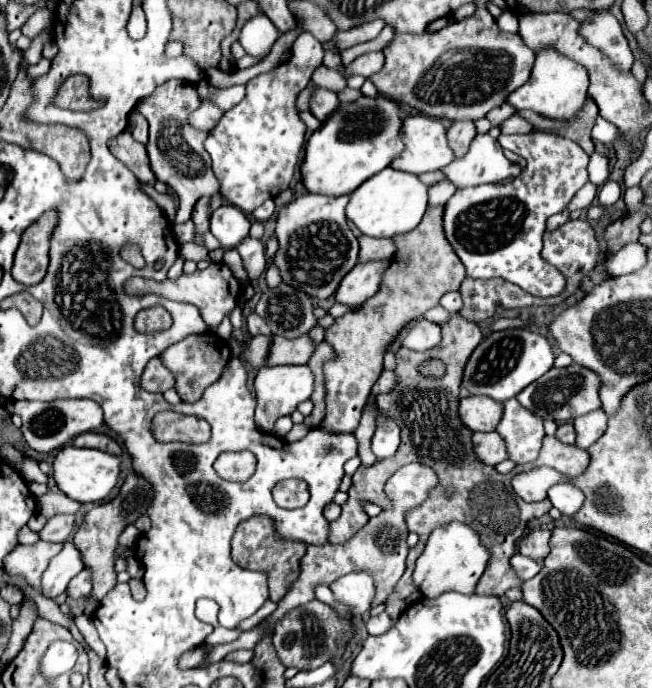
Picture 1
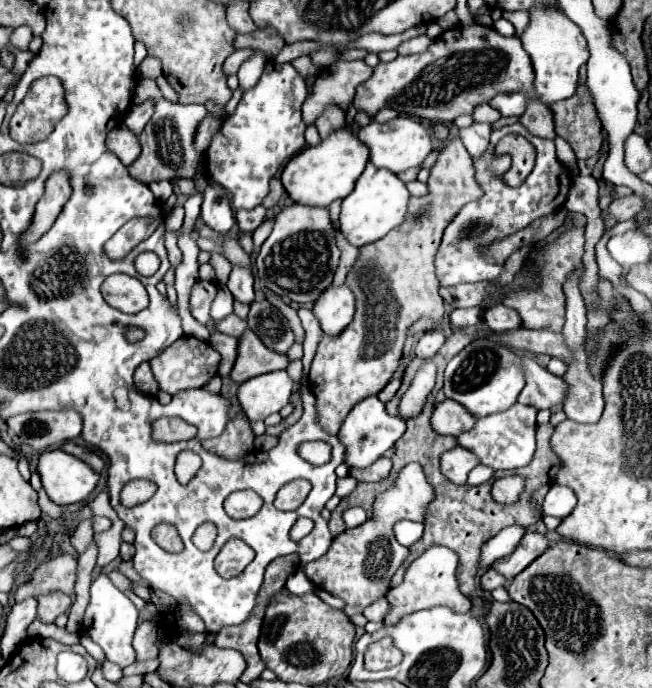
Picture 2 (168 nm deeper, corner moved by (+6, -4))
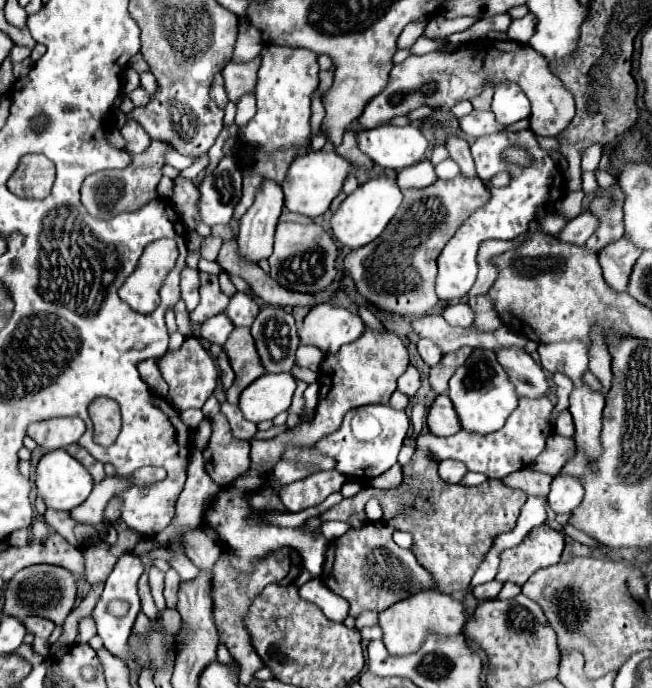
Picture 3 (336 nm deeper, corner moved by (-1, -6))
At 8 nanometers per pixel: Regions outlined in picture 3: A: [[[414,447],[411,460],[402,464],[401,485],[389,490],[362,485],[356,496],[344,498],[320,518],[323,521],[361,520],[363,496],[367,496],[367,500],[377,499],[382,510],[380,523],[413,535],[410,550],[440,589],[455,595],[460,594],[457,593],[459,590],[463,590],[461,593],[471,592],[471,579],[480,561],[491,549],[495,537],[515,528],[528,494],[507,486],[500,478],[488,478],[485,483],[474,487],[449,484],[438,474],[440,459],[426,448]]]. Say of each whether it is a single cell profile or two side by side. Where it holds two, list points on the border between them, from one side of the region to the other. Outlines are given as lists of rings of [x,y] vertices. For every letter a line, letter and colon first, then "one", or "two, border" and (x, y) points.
A: one

